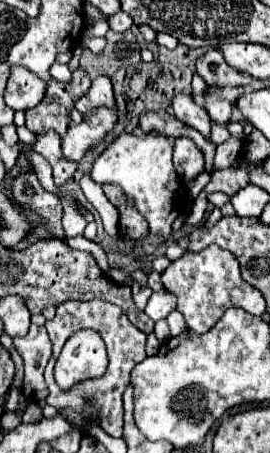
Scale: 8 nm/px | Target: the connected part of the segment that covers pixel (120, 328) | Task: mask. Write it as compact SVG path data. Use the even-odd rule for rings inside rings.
M65 301L57 307L57 313L51 321L45 323L45 329L53 341L53 357L45 367L45 381L49 387L49 397L47 403L53 405L55 409L63 409L69 407L81 415L85 415L87 419L95 419L99 421L99 427L111 435L111 437L121 437L123 435L123 391L129 385L129 375L131 369L141 363L145 359L145 339L147 335L143 331L139 331L129 319L127 315L123 315L123 311L113 305L113 303L105 303L105 301ZM81 329L93 329L97 331L107 347L107 355L109 355L109 367L107 373L101 379L91 379L85 383L75 385L71 391L61 391L53 379L53 367L55 361L59 359L59 353L65 345L65 341Z

